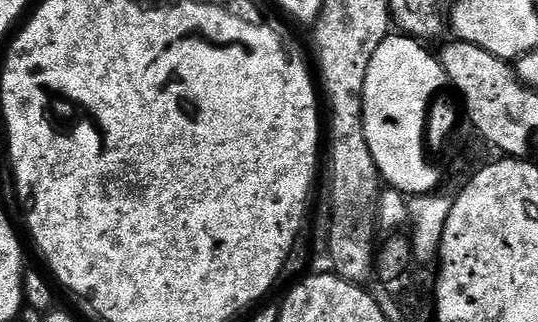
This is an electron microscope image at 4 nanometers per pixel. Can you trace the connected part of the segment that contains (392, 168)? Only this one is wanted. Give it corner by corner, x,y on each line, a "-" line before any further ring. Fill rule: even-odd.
391,33
381,45
377,45
377,53
373,53
373,61
369,61
369,73
365,73
365,89
363,90
363,124
365,125
365,141
369,145
369,153
373,153
373,161
379,170
380,180
390,190
398,191
404,197
430,195
440,186
441,180
423,163
423,155
419,155
419,127
423,127
423,103
427,103
427,95
448,79
440,60
426,51
420,40
411,38
406,33

